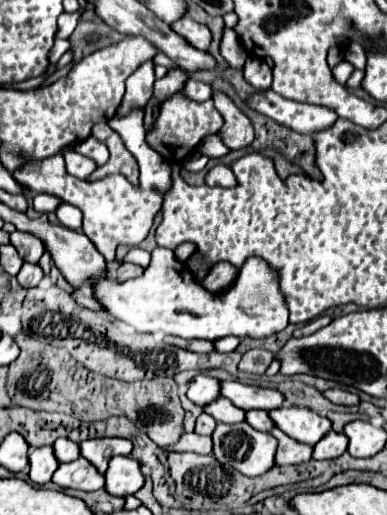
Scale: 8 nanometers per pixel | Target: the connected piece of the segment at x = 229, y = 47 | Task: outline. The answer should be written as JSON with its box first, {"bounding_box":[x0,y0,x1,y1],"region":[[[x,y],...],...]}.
{"bounding_box":[219,27,247,69],"region":[[[227,27],[223,29],[223,39],[221,39],[219,51],[221,51],[221,57],[229,63],[229,67],[241,69],[245,65],[247,53],[245,53],[245,49],[233,29],[227,29]]]}

